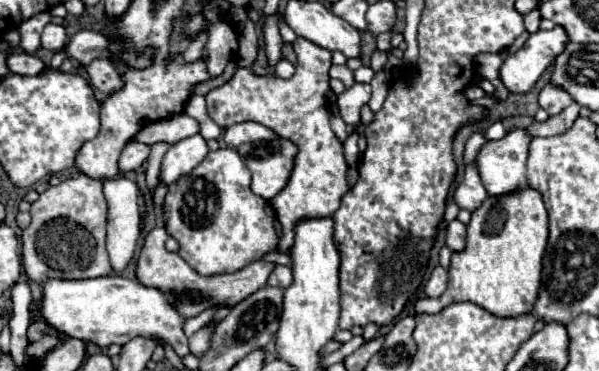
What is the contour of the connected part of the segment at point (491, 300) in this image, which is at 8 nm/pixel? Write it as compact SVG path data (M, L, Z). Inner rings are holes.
M530 186L514 190L504 196L488 196L476 210L472 210L472 218L468 224L466 246L460 252L452 252L450 270L448 270L448 288L440 298L426 298L424 302L416 302L416 312L440 312L440 308L468 300L474 302L496 316L518 316L524 312L532 312L532 304L536 302L540 288L540 264L542 254L548 242L548 214L542 202L542 194Z

